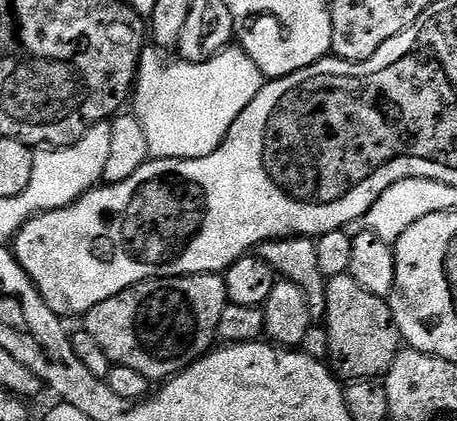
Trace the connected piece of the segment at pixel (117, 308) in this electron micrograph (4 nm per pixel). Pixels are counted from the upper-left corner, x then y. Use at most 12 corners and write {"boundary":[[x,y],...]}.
{"boundary":[[220,274],[154,277],[85,327],[112,365],[163,383],[207,356]]}

